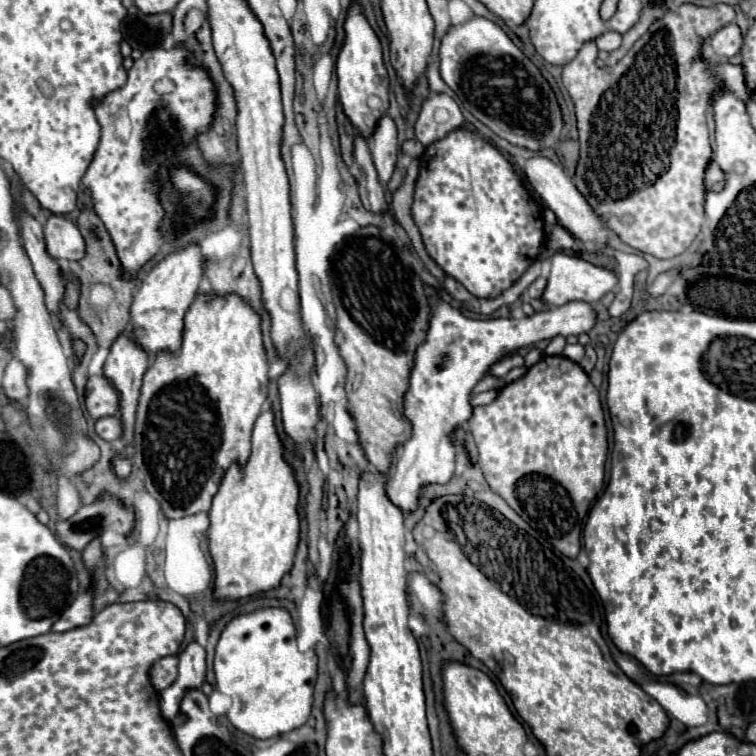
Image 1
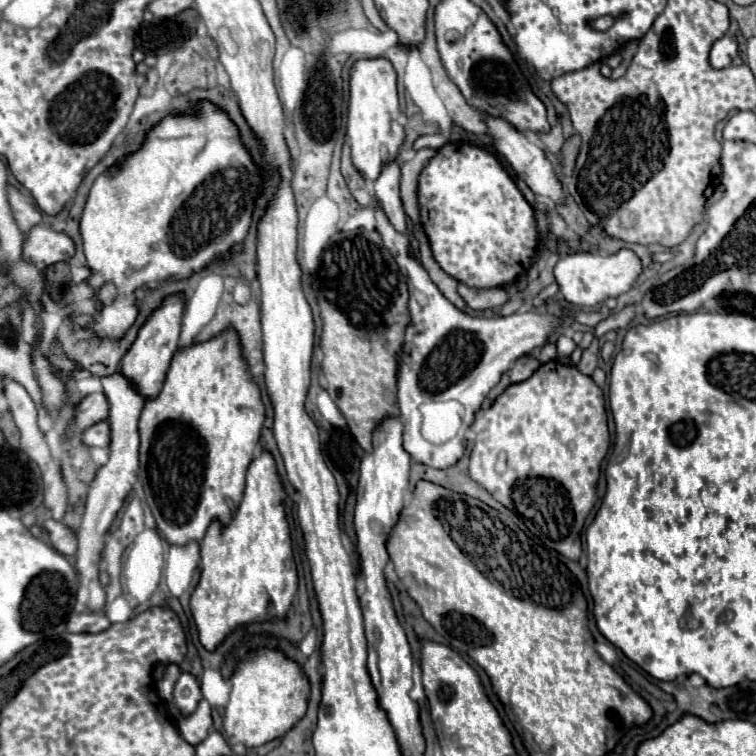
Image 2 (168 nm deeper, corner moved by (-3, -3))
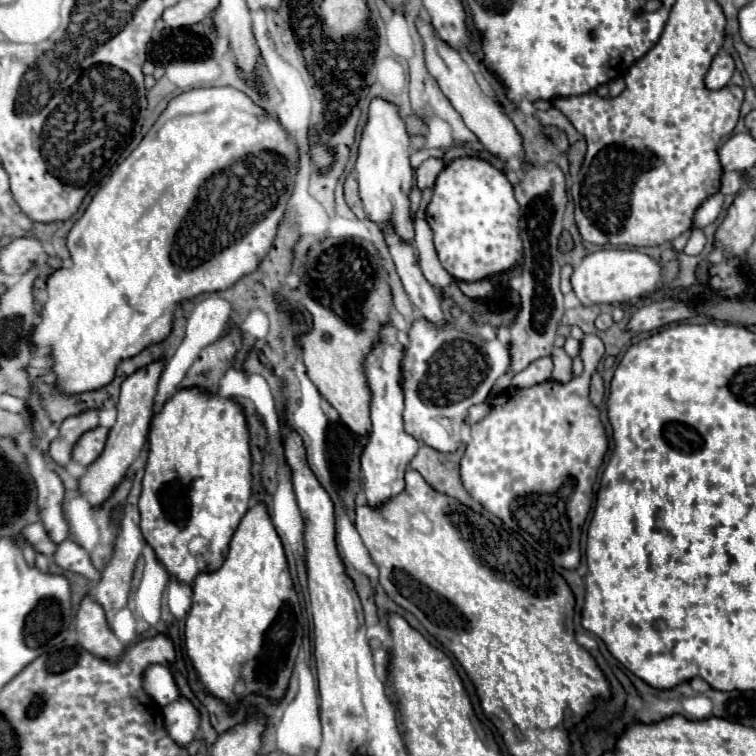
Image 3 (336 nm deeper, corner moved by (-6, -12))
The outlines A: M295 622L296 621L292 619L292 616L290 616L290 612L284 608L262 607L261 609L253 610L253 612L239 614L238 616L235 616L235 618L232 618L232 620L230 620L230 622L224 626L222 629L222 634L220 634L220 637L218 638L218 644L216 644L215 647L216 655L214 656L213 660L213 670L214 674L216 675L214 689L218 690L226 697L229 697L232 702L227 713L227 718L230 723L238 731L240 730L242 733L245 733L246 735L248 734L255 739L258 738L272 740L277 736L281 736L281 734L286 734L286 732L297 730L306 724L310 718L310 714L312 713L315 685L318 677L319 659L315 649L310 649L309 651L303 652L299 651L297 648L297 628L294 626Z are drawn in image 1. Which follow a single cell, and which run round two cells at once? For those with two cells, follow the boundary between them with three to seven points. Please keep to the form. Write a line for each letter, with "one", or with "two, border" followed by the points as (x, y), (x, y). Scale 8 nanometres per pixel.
A: one

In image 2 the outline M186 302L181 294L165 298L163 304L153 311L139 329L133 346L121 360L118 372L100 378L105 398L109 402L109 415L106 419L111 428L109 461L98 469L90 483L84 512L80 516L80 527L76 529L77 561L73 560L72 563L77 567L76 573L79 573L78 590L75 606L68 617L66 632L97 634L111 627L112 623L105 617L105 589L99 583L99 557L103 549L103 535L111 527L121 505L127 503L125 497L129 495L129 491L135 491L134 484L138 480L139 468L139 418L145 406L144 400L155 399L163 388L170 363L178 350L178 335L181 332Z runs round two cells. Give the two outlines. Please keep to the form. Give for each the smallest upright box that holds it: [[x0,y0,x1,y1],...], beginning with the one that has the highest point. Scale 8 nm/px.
[[118,294,186,400],[65,372,145,633]]

